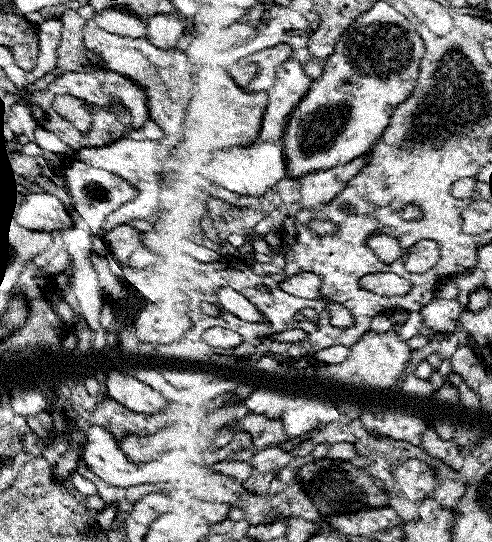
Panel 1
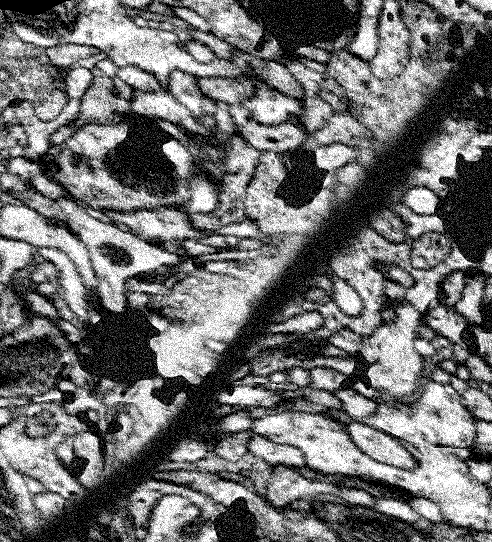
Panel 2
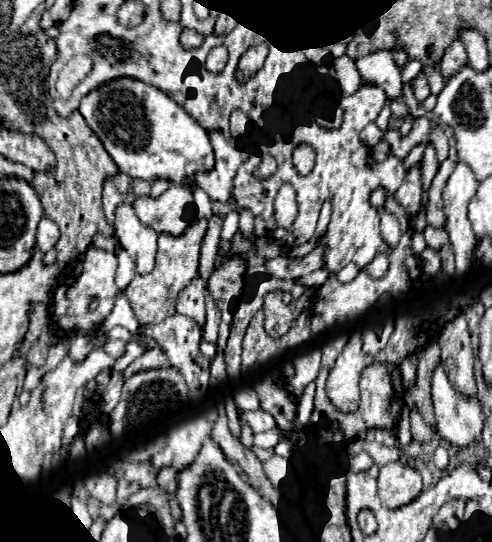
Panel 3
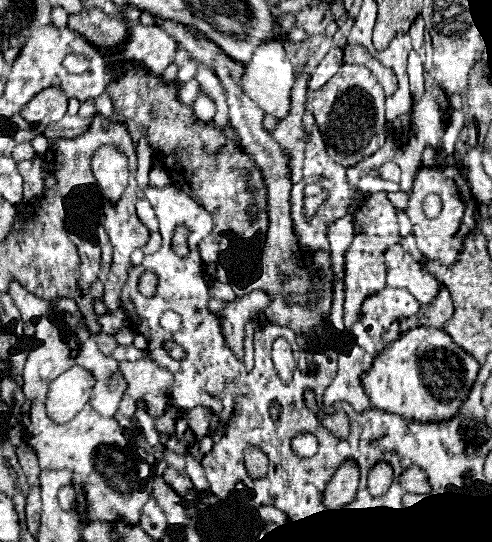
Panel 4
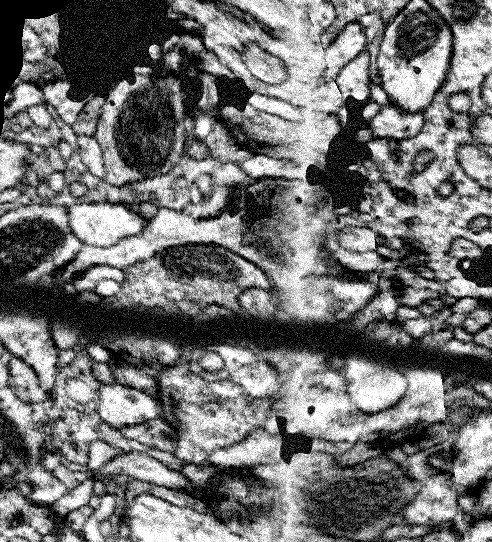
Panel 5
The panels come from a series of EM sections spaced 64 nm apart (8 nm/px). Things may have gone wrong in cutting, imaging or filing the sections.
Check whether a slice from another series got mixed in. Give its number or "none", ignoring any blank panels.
none

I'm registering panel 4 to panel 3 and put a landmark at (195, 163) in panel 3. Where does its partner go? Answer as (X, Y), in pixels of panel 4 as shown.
(369, 363)

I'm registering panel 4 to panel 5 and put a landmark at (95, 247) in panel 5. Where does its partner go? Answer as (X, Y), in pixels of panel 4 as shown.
(244, 85)

